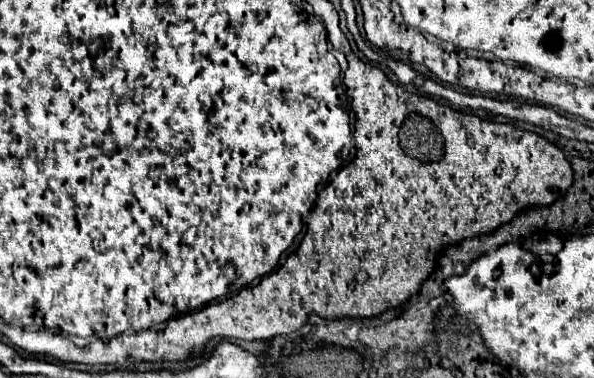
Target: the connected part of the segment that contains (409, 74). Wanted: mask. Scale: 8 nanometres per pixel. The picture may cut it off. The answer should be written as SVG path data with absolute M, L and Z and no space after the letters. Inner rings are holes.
M389 60L388 67L402 85L411 84L413 79L417 76L417 72L414 69L399 60Z

